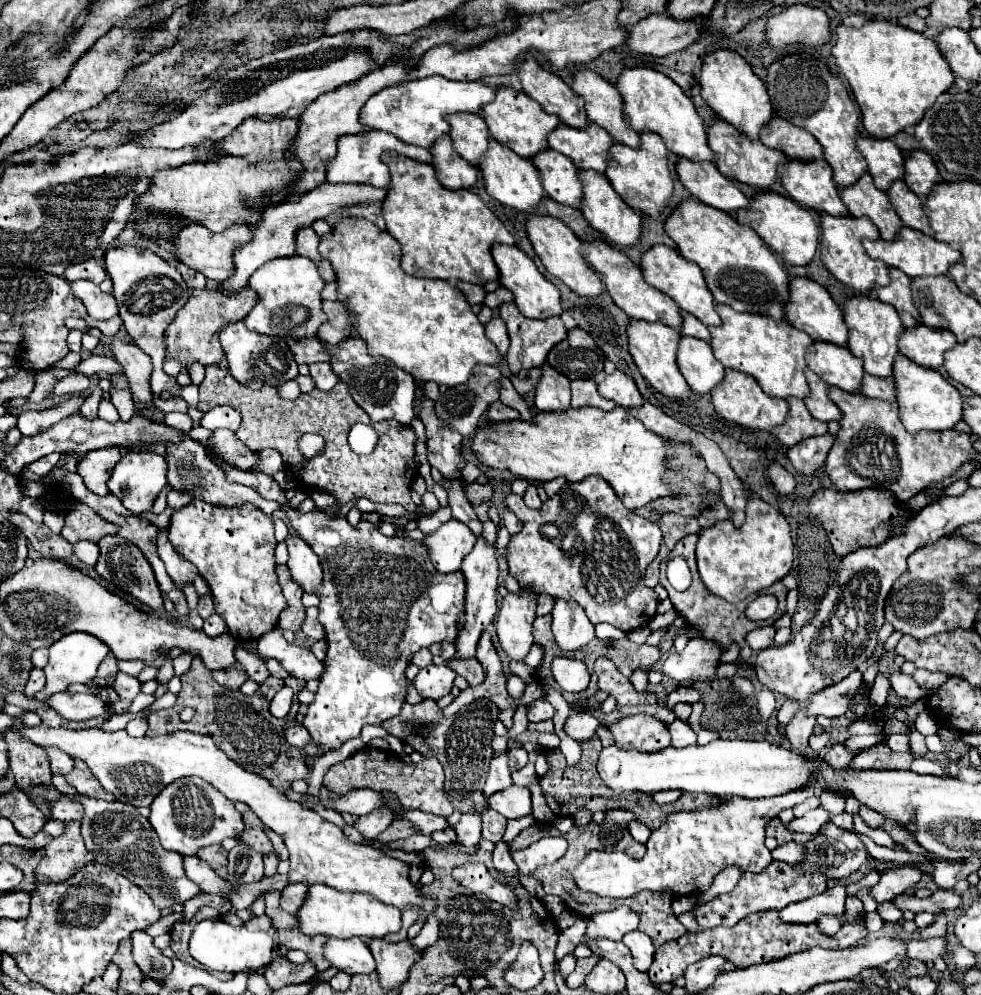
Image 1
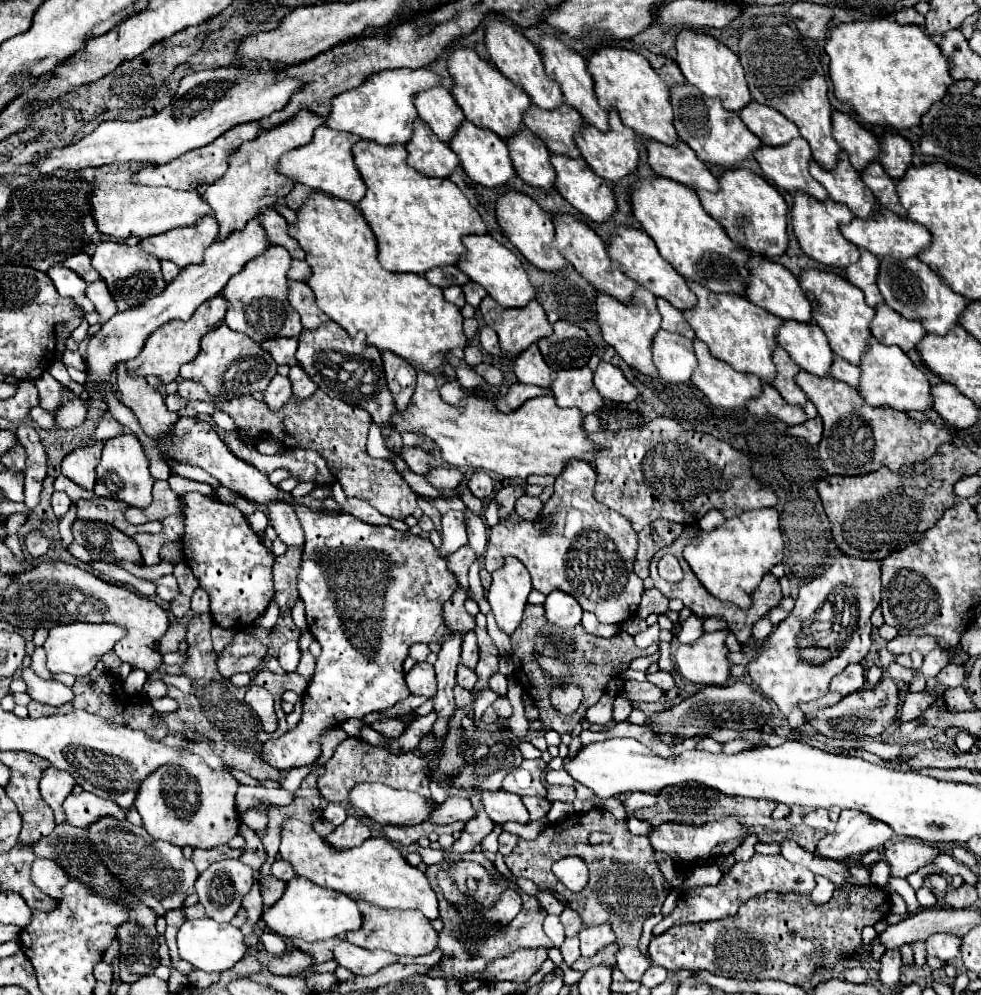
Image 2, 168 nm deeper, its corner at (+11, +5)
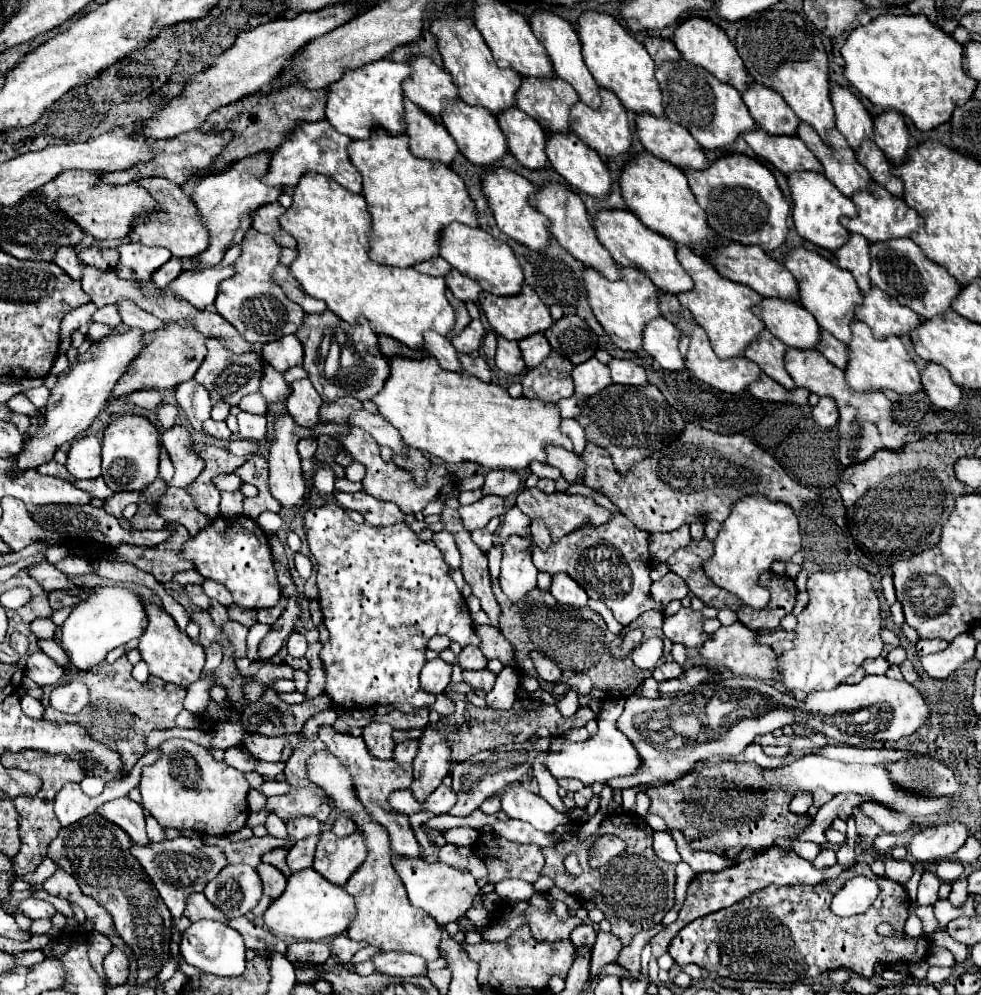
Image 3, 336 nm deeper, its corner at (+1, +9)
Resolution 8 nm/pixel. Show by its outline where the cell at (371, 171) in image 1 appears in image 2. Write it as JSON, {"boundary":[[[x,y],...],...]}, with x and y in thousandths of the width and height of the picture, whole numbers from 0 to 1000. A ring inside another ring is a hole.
{"boundary":[[[327,126],[319,134],[317,144],[313,144],[311,148],[293,152],[286,158],[286,164],[282,164],[282,172],[286,172],[286,176],[291,176],[293,180],[299,180],[301,184],[309,184],[319,190],[327,190],[339,198],[346,198],[350,202],[364,206],[372,196],[372,184],[368,182],[368,176],[366,176],[366,172],[360,164],[360,156],[358,156],[358,148],[364,142],[366,142],[364,136],[339,132],[339,130],[333,130],[331,126]]]}

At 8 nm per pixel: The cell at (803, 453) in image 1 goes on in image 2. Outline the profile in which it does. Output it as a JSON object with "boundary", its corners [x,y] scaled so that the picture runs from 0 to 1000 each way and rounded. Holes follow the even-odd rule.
{"boundary":[[[833,417],[831,421],[823,421],[821,425],[817,425],[817,427],[812,427],[812,429],[804,429],[802,435],[808,437],[808,439],[814,439],[814,441],[821,441],[821,443],[827,445],[827,447],[833,447],[833,445],[837,443],[839,423],[837,423],[837,419]]]}

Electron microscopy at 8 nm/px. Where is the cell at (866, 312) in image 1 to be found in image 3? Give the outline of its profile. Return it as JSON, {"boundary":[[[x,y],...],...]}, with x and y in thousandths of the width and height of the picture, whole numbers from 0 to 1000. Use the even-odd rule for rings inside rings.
{"boundary":[[[810,250],[808,254],[804,254],[800,258],[798,266],[814,282],[817,307],[833,321],[837,331],[845,333],[849,339],[853,339],[855,343],[865,347],[865,343],[867,343],[867,325],[874,321],[872,311],[878,309],[878,305],[880,305],[880,294],[878,294],[874,282],[870,280],[870,276],[865,272],[853,268],[851,264],[839,260],[831,252],[823,252],[823,250]]]}

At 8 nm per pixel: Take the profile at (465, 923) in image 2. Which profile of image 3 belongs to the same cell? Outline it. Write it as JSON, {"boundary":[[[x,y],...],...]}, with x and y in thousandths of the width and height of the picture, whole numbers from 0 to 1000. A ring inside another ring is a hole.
{"boundary":[[[545,897],[541,904],[535,906],[535,926],[543,934],[543,942],[549,946],[566,946],[566,944],[580,944],[580,938],[592,930],[592,924],[586,920],[580,920],[578,926],[568,924],[568,920],[560,914],[560,906]]]}

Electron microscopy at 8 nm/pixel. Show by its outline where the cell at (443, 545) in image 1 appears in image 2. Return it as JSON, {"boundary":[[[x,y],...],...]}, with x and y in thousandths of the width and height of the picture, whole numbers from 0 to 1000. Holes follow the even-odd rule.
{"boundary":[[[458,514],[458,516],[452,518],[452,534],[450,534],[452,550],[448,554],[450,560],[466,554],[468,550],[472,550],[476,546],[474,532],[476,532],[474,514]]]}

